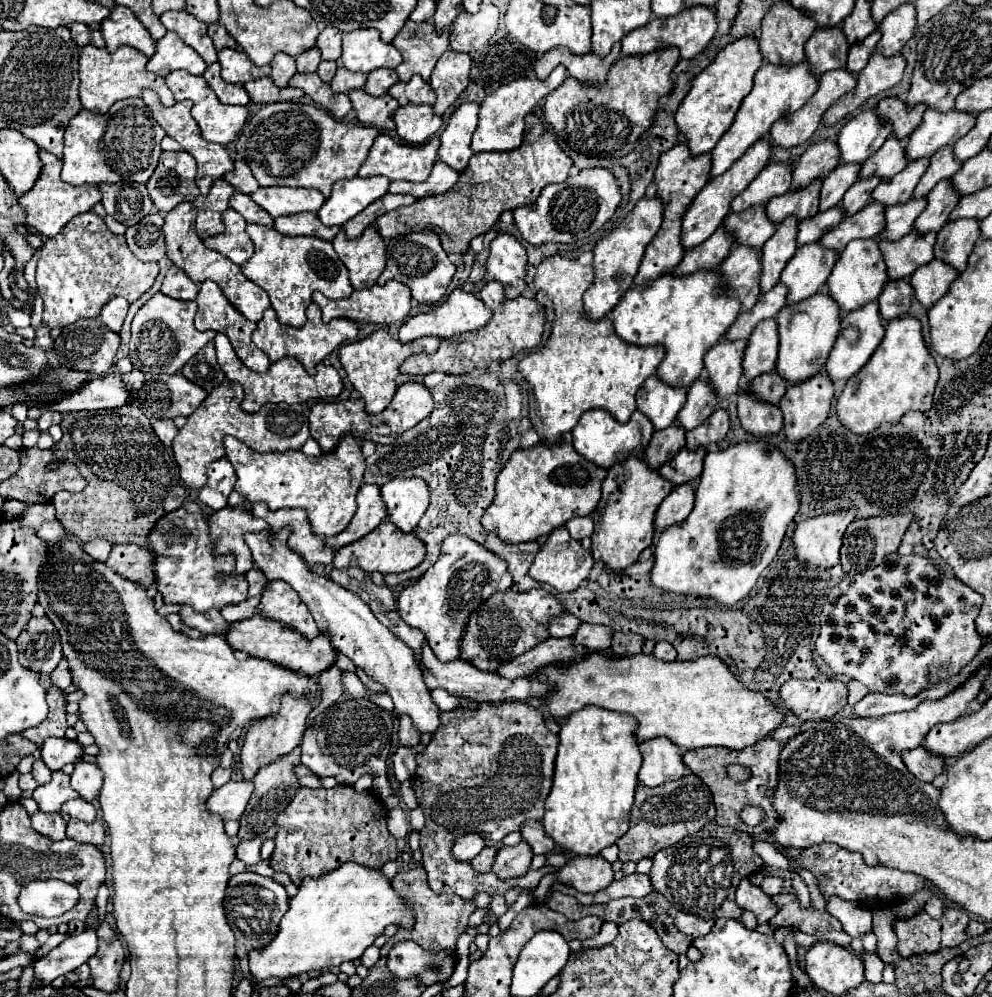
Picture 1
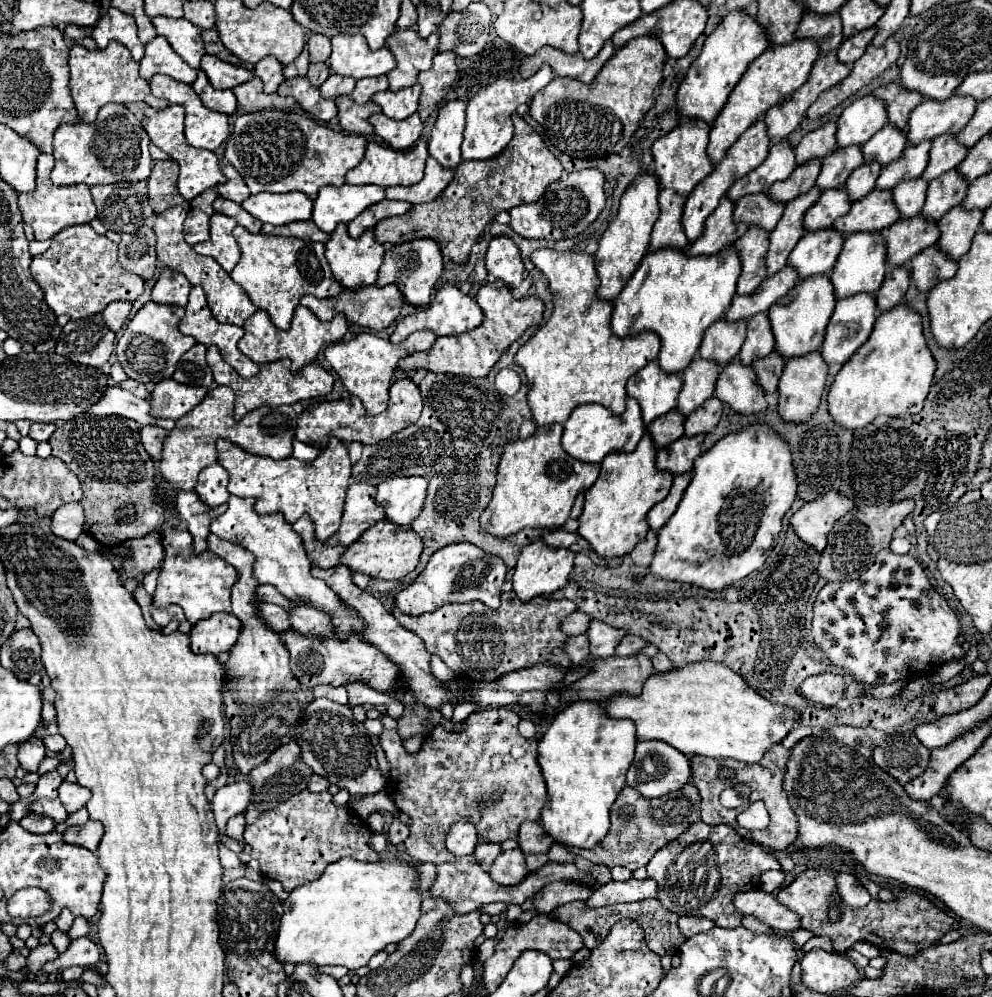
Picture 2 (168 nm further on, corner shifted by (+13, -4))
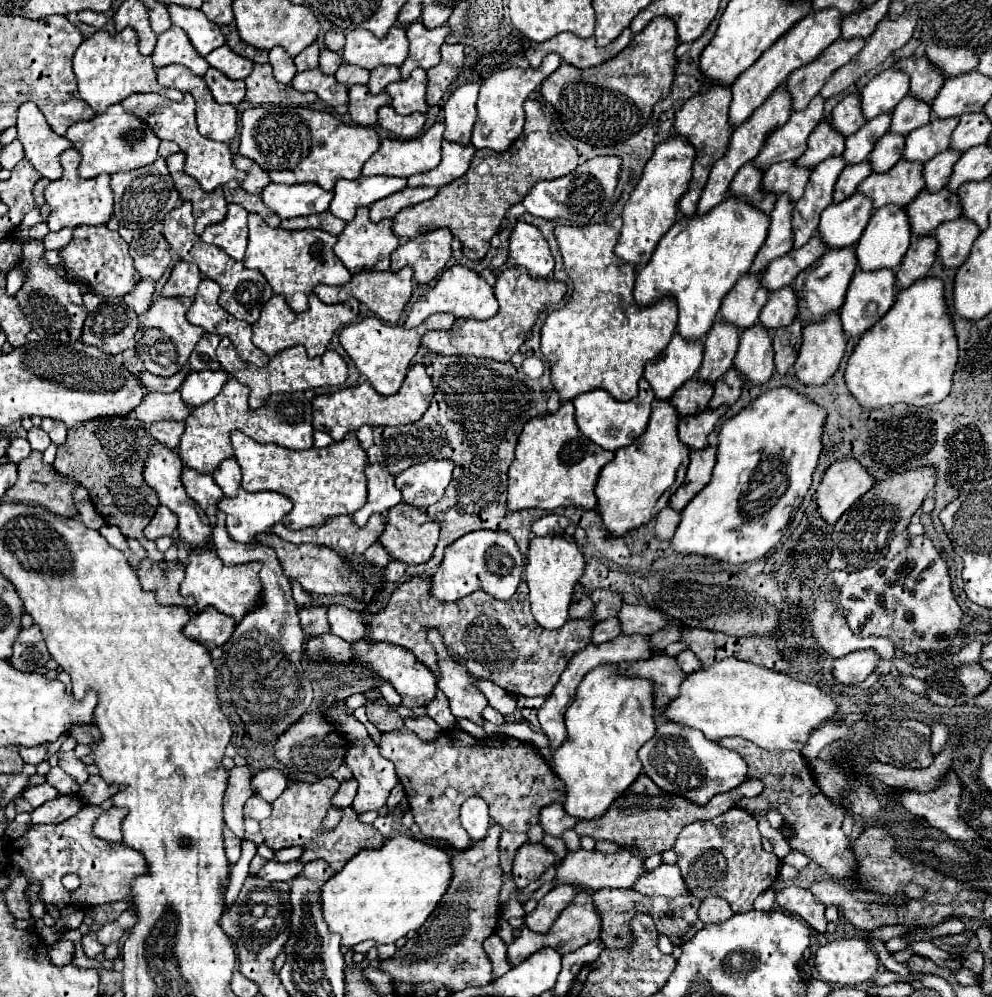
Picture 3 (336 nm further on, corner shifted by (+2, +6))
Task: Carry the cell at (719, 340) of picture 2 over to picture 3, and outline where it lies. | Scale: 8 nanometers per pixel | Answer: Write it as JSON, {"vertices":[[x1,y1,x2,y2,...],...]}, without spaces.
{"vertices":[[745,274,739,284,725,296,725,302,721,304,721,318,729,324,733,324,739,332,745,328,751,328,759,322,759,312,767,302,767,292,759,284,761,276]]}

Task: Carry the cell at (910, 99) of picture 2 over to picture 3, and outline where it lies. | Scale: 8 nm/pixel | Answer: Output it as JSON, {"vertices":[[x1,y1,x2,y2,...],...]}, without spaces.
{"vertices":[[925,56,899,60,895,64,895,68,909,76,909,80,911,80,911,84,909,84,911,86,911,96,919,98,919,100,923,100,927,104,937,96,939,88,945,82,945,76,941,72,937,72,929,64,929,60]]}

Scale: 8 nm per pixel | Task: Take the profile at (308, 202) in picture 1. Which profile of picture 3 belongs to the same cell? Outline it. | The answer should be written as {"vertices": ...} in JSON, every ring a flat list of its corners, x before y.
{"vertices":[[269,184,261,192,263,202,279,216,279,218,297,218,321,214,329,208,333,192,319,188,317,184]]}

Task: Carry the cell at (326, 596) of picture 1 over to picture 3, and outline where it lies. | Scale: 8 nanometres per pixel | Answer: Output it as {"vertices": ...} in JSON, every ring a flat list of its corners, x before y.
{"vertices":[[239,490,235,498,219,502,219,510,227,514,227,532,233,540,251,542,257,534,269,534,275,524,289,514,293,502,277,492,247,492]]}

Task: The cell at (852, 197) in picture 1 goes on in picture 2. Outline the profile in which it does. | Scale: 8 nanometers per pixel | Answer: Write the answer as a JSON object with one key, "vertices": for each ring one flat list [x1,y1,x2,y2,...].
{"vertices":[[864,162,862,166,858,166,846,180,846,190,850,194,850,200,856,200,858,196,866,196,870,190,874,190,880,170,882,166,878,162]]}

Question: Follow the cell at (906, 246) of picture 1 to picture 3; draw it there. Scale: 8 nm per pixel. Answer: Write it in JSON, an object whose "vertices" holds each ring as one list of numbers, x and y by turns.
{"vertices":[[923,190,909,208,905,208,913,236,931,236,939,224,957,220,961,216,961,204,957,194,945,190,927,192]]}

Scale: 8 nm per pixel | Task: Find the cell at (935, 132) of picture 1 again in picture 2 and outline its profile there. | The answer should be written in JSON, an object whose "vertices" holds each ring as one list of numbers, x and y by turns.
{"vertices":[[952,94,946,100,924,100,910,114,908,140,918,144,940,134,960,134,976,110,972,96]]}

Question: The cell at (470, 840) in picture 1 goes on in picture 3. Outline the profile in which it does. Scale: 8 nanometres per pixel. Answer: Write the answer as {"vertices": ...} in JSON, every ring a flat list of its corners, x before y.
{"vertices":[[469,798,461,806,461,824,467,830,471,840,483,840,489,830,489,812,487,804,481,798]]}

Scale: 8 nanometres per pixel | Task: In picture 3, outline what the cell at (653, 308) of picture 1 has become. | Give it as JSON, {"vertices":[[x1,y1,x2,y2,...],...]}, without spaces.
{"vertices":[[739,198,723,200,705,216,679,218,659,240,651,260,637,272,633,290,637,306,647,306,667,296,675,298,679,306,677,334,687,342,703,340,717,320,723,298,749,272,757,250,765,242,767,228,769,218]]}

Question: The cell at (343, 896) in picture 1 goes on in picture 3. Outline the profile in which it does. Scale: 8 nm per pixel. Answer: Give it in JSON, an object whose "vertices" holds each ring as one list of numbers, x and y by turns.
{"vertices":[[407,834,389,838,379,850,361,850,355,854,341,872,329,878,321,888,321,908,323,920,331,932,341,936,341,946,353,948,363,940,373,940,377,944,393,944,403,938,409,930,417,930,429,918,429,914,439,904,451,880,451,856,437,844,419,842]]}

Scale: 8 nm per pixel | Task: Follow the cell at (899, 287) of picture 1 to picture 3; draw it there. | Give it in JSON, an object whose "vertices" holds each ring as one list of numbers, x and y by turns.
{"vertices":[[923,236,923,238,913,238,901,266,897,268,897,286,909,288,913,282,925,278,935,262,935,252,937,252,937,242,933,236]]}

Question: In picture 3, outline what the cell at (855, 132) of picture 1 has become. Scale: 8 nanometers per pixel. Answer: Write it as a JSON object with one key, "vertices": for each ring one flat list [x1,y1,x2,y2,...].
{"vertices":[[889,68,877,74,863,90,861,90,861,112,865,120,871,120,879,114,889,114,901,102,901,98,909,92,907,74]]}

